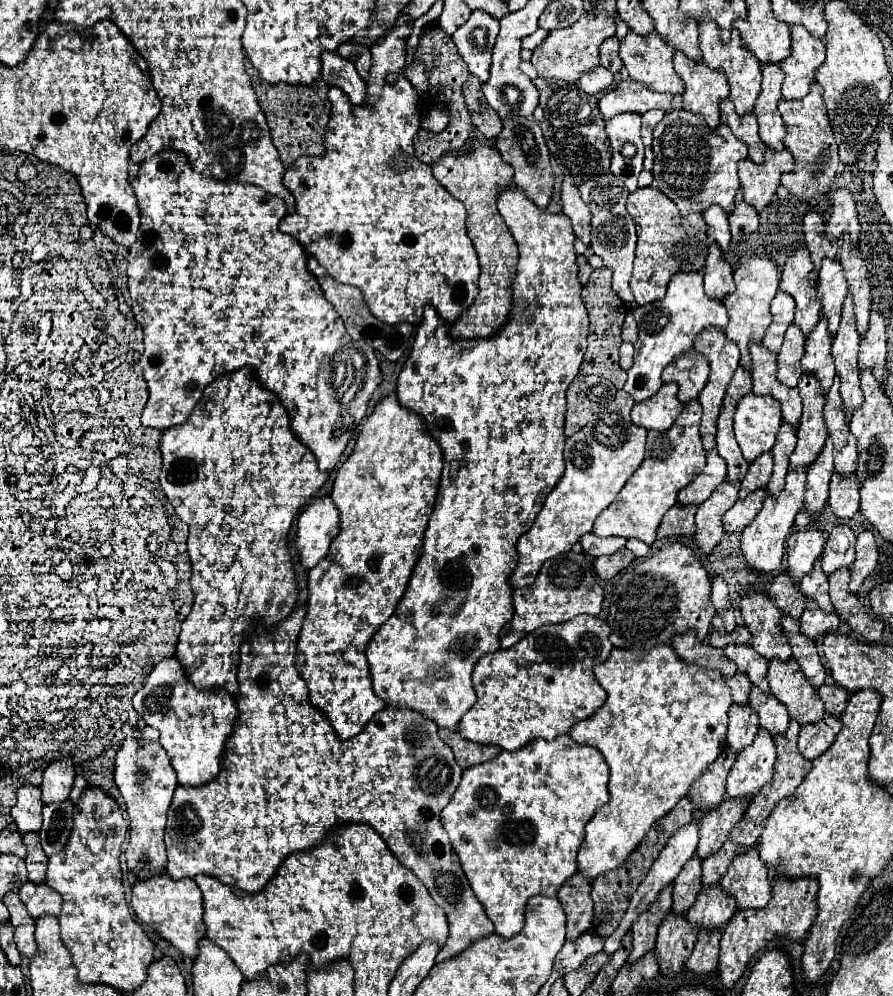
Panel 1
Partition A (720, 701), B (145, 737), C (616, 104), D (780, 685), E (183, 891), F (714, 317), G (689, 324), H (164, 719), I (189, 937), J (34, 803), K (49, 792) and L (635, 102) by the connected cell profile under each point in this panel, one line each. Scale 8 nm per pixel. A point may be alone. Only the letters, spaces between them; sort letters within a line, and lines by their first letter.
A
B
C L
D
E I
F G
H
J
K

